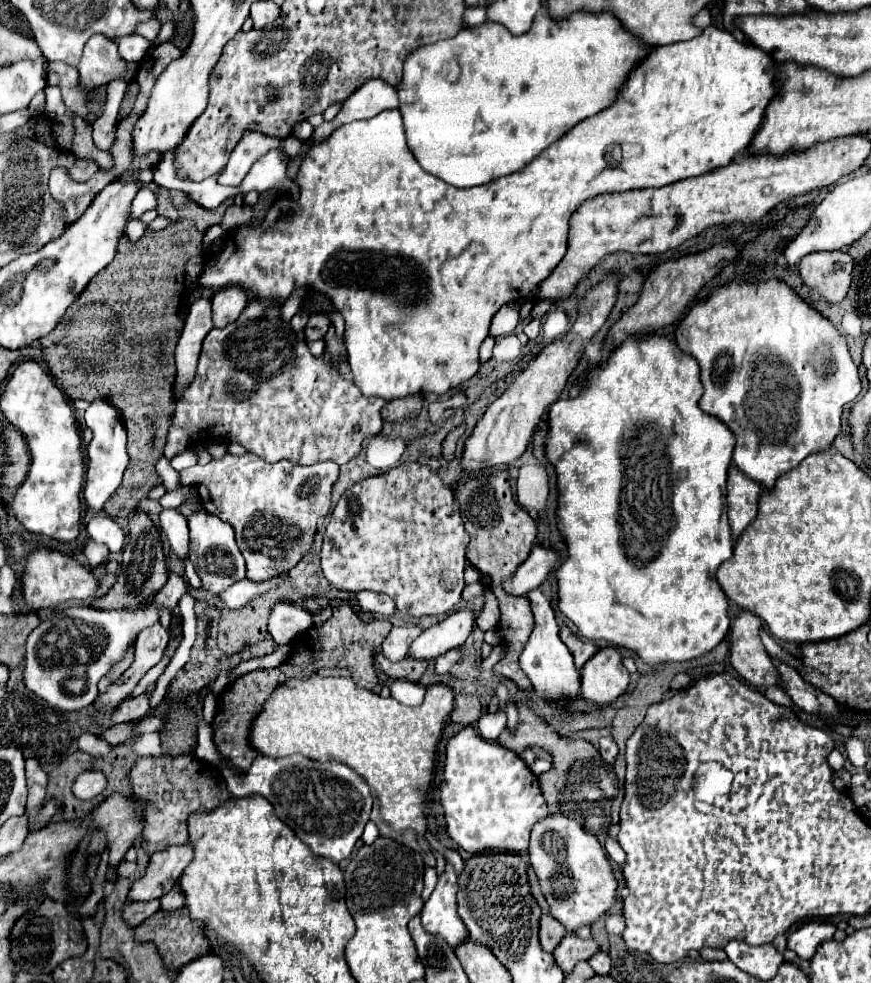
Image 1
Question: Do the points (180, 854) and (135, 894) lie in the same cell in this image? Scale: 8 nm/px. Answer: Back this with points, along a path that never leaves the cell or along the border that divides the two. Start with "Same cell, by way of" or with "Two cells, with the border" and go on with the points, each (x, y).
Same cell, by way of (160, 875)

